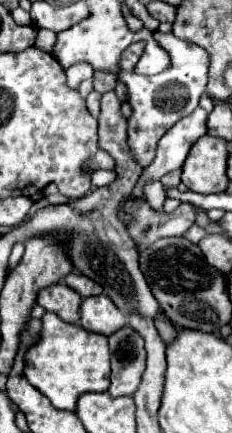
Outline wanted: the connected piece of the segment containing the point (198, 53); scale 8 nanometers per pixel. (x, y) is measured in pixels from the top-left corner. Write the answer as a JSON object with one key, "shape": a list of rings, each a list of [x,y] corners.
{"shape":[[[158,30],[154,32],[154,40],[170,54],[170,68],[166,72],[158,76],[134,74],[134,67],[143,53],[144,42],[137,42],[124,50],[118,70],[118,82],[126,84],[126,88],[130,90],[128,100],[132,106],[132,114],[128,118],[128,148],[132,150],[132,158],[136,158],[140,166],[148,166],[152,162],[156,154],[156,144],[164,136],[164,132],[180,118],[192,114],[208,82],[208,54],[200,46],[178,40],[174,38],[174,34],[162,34]]]}

